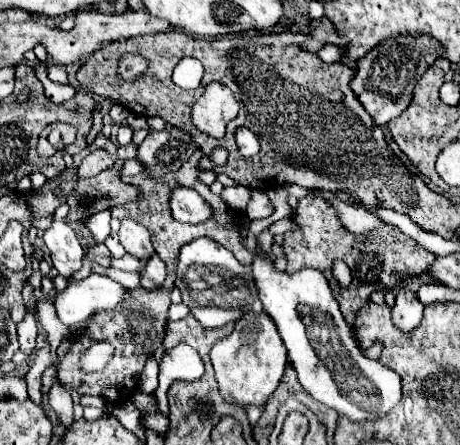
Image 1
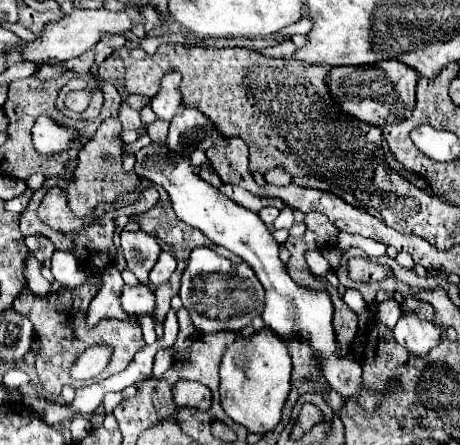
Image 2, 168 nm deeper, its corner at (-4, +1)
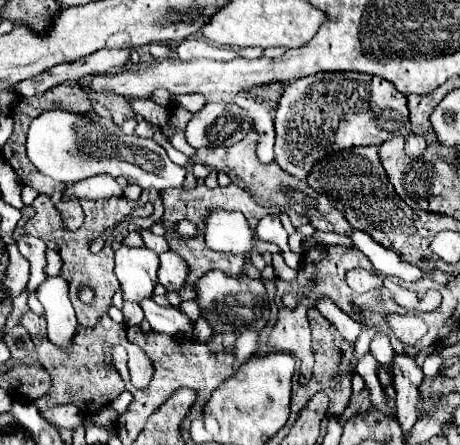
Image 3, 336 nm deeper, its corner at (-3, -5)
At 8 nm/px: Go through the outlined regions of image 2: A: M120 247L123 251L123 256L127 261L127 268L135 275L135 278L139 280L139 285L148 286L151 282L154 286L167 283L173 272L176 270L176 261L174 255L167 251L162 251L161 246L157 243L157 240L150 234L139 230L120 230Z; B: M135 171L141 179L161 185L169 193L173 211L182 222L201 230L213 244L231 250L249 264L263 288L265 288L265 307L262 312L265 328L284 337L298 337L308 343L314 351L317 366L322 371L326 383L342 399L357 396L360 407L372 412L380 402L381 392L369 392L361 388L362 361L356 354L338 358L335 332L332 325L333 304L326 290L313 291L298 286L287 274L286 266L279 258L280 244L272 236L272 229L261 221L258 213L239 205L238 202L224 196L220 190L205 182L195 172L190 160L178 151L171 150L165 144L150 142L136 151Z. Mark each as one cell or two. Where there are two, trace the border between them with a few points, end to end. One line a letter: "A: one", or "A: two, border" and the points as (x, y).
A: two, border (161, 250), (150, 269), (148, 275), (150, 281)
B: one

